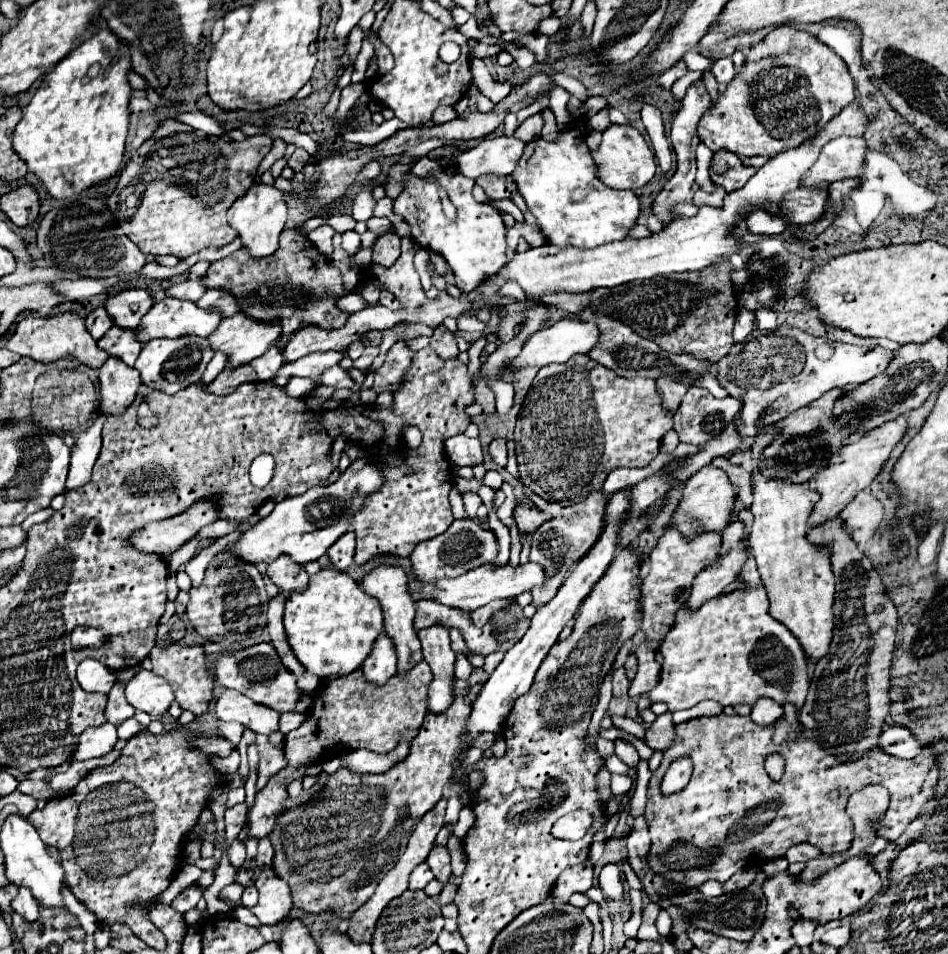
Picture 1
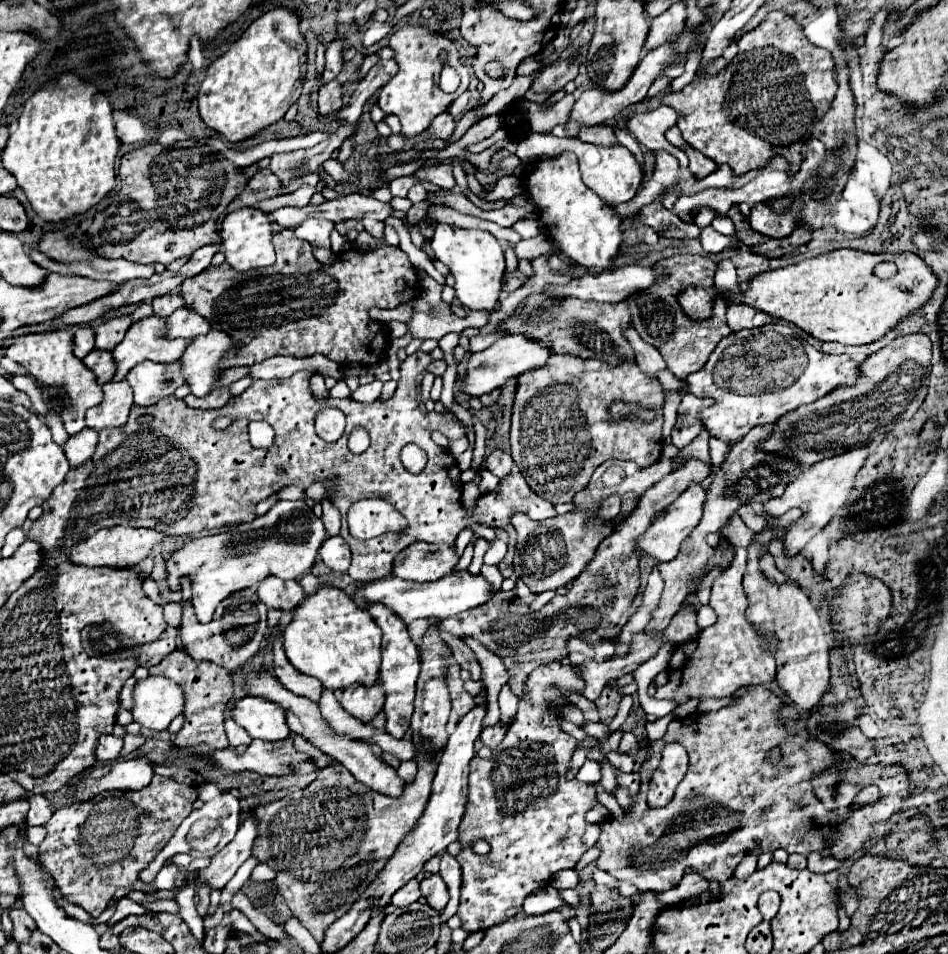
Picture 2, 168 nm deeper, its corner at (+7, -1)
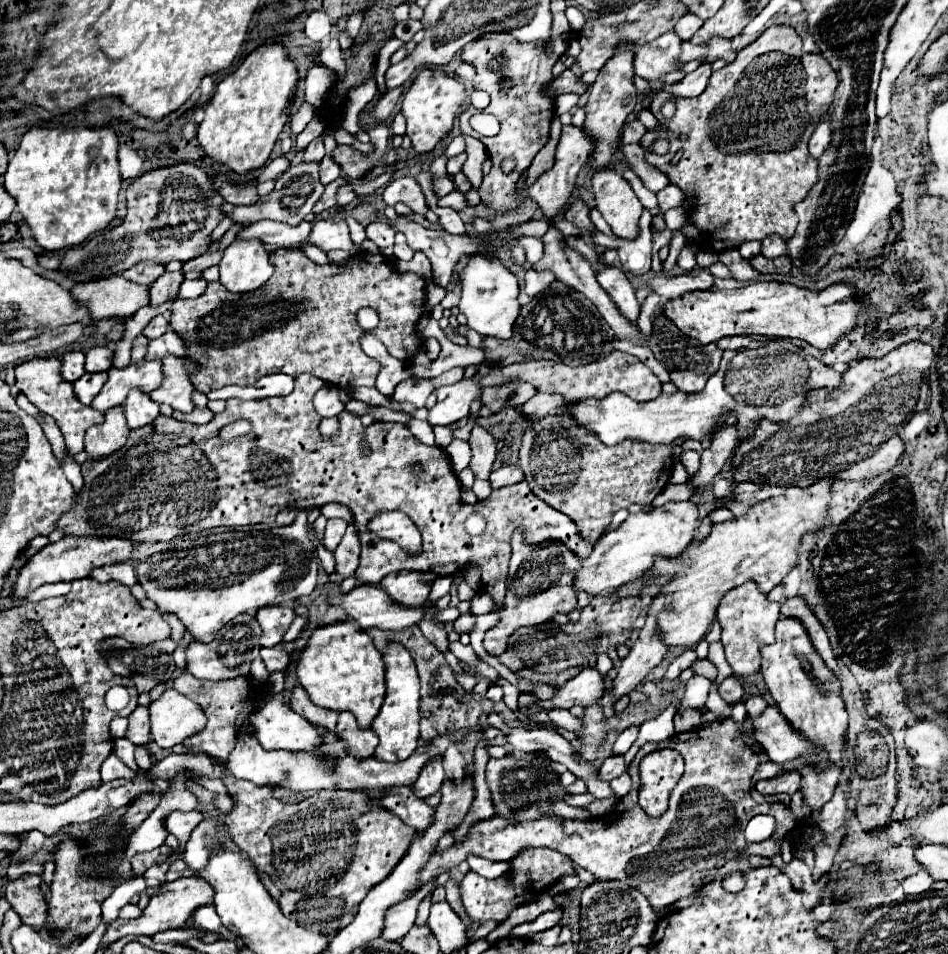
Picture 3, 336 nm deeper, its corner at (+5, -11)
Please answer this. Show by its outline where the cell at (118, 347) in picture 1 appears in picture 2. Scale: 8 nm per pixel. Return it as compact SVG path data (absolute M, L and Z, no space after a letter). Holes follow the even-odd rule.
M96 349L92 353L88 353L82 363L96 375L98 385L104 385L106 381L110 381L114 377L114 365L112 365L112 353L96 353Z

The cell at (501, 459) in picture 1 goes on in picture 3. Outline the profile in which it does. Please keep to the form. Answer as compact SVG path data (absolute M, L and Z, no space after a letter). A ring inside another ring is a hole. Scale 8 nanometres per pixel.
M502 465L500 469L490 473L488 481L490 481L492 489L500 489L500 487L506 487L506 485L514 485L522 479L524 479L524 473L518 465Z

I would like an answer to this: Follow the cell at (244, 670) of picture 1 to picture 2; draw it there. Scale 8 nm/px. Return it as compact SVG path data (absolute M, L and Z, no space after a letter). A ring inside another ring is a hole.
M260 673L258 677L250 677L246 679L246 687L250 691L252 697L268 697L270 701L276 701L278 705L284 705L284 709L288 711L288 727L292 729L294 735L300 735L304 737L308 743L312 743L316 749L320 749L322 753L330 755L332 759L340 761L360 783L364 783L366 787L370 787L372 791L378 791L382 795L390 795L390 797L400 797L402 791L404 791L404 781L398 777L396 769L392 769L390 765L382 763L370 749L370 745L362 739L354 739L354 737L348 737L348 735L338 735L330 729L330 725L326 723L326 719L320 715L320 707L306 699L306 697L298 697L294 693L290 693L288 689L284 689L280 685L280 681L270 675L270 673Z

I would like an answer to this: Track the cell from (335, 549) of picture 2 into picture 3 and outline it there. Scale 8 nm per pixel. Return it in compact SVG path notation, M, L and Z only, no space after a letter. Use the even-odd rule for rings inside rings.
M348 525L346 535L342 537L338 549L334 551L336 559L336 573L340 577L352 577L356 567L358 567L358 557L360 557L360 541L358 541L358 531L354 525Z

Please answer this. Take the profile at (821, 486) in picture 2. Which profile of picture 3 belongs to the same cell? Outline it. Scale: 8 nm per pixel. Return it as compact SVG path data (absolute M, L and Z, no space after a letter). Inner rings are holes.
M830 477L816 481L806 489L786 487L782 495L770 497L750 507L744 517L716 523L702 543L690 543L690 547L686 547L680 557L658 557L652 573L626 583L624 587L618 587L614 595L654 597L658 591L664 591L668 597L668 615L660 615L658 619L658 625L666 635L664 643L684 647L696 645L708 633L716 617L716 605L726 591L752 579L758 583L762 593L770 593L772 587L776 587L796 567L804 535L818 533L828 521L828 505L832 499L834 483L836 479ZM652 575L658 575L660 579L654 585L646 585L646 577Z

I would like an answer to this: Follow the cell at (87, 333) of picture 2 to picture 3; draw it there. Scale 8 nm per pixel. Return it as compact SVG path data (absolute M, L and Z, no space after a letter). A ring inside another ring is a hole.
M70 351L62 355L62 377L70 383L74 383L82 373L86 373L84 369L84 353L82 351Z

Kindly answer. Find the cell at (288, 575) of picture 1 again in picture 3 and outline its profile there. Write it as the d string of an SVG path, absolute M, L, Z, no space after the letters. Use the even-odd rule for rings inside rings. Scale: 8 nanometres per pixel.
M278 605L278 607L262 607L262 611L256 613L260 627L262 627L262 639L260 645L272 647L282 641L284 633L288 631L290 623L294 621L296 613L288 605Z

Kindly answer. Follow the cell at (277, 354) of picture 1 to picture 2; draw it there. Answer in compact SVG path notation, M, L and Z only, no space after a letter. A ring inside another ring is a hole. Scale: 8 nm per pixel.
M236 367L236 369L226 369L222 375L220 375L220 381L218 381L218 385L214 387L214 389L220 389L220 387L226 387L226 385L230 385L230 383L234 383L234 381L238 381L238 379L242 379L242 377L246 377L248 375L248 369L246 367Z

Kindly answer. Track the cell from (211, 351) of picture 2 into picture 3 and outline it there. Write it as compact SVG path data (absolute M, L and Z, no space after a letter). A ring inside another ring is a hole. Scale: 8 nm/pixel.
M174 355L162 359L162 365L164 365L164 383L158 389L154 389L150 397L156 403L168 403L176 411L190 413L194 409L192 401L194 385L190 377L200 365L190 357L174 357Z

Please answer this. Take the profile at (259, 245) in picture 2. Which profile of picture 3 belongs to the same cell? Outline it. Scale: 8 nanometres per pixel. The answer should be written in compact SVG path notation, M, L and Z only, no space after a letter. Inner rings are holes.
M236 237L220 261L220 283L232 293L248 293L264 285L274 273L270 255L260 239Z

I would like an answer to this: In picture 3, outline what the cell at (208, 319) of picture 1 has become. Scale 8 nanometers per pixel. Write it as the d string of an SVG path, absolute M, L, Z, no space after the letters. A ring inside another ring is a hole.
M136 361L128 367L110 367L108 371L108 383L102 387L98 397L92 401L92 407L100 413L106 413L110 407L122 405L126 401L126 395L132 387L140 387L142 391L150 393L154 387L162 383L162 361Z

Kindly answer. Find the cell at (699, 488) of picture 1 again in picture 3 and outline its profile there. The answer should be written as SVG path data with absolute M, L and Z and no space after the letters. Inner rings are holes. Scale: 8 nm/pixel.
M688 499L680 503L666 503L648 513L640 511L628 515L628 519L614 531L608 531L596 545L590 557L582 559L582 567L574 579L578 591L588 591L590 595L606 595L624 583L630 583L654 567L654 557L674 559L692 543L698 523L698 505Z

